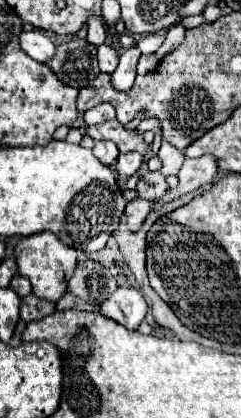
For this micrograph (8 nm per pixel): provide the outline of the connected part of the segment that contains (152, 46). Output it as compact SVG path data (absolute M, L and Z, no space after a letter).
M148 35L148 37L142 37L136 45L140 47L142 53L156 53L158 47L162 45L162 41L164 41L162 35Z

